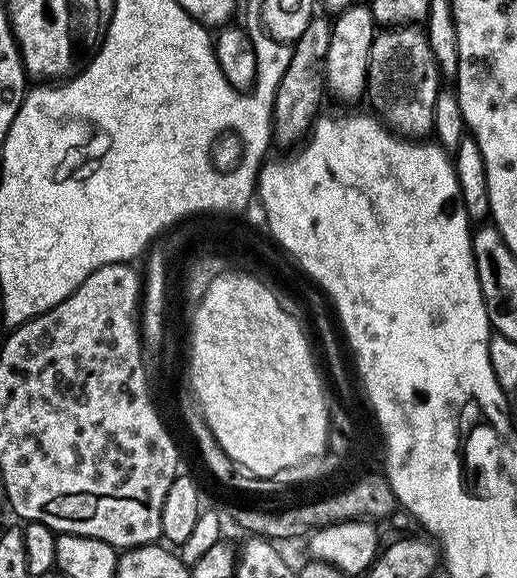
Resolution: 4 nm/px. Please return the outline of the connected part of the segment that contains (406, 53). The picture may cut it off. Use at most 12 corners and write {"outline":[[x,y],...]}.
{"outline":[[420,26],[370,46],[366,100],[396,135],[434,132],[442,77]]}

